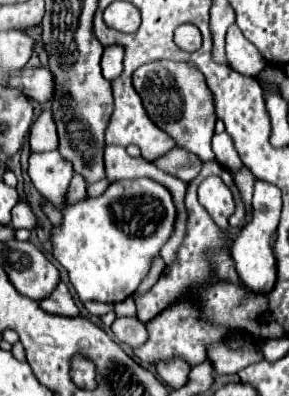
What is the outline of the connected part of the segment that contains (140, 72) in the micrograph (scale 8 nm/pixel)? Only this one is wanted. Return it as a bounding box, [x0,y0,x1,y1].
[133,63,217,161]

